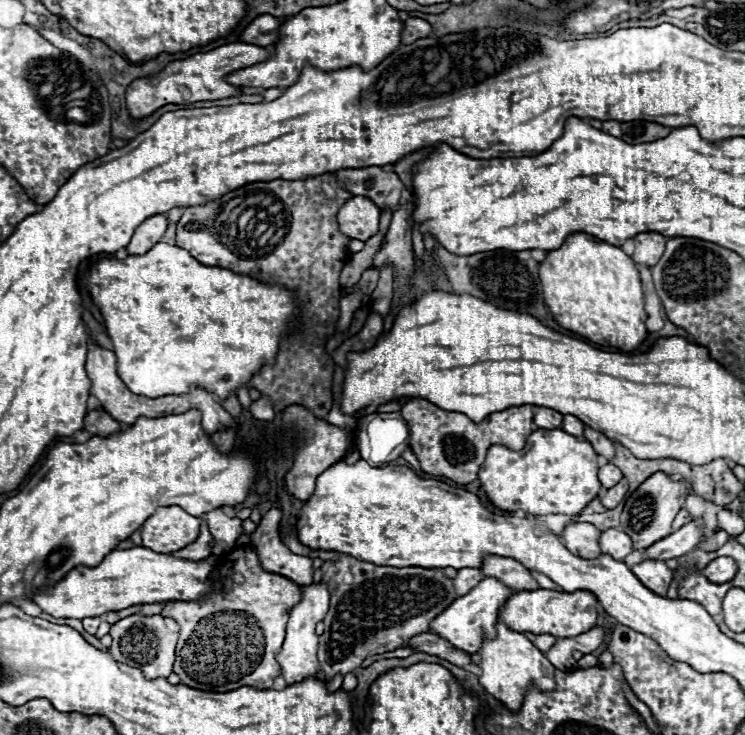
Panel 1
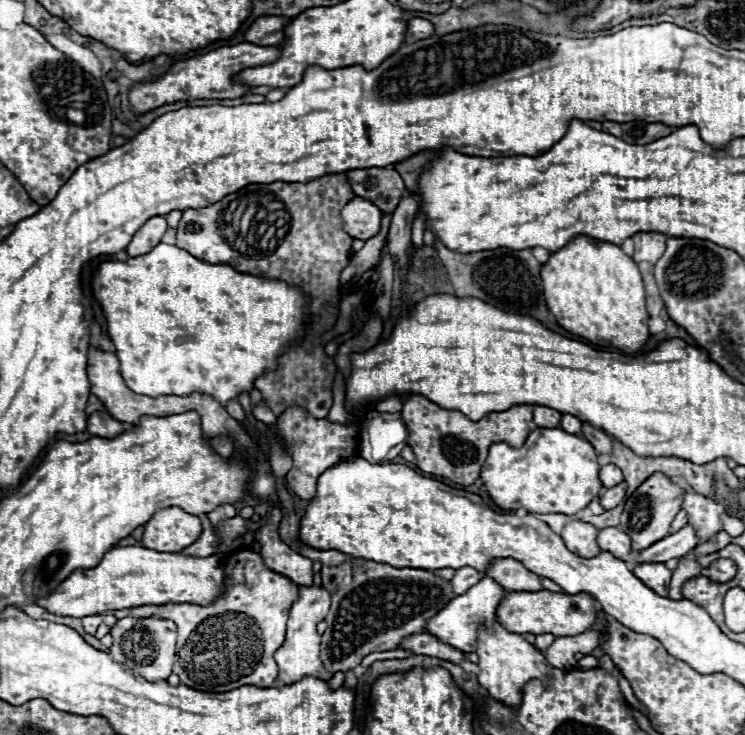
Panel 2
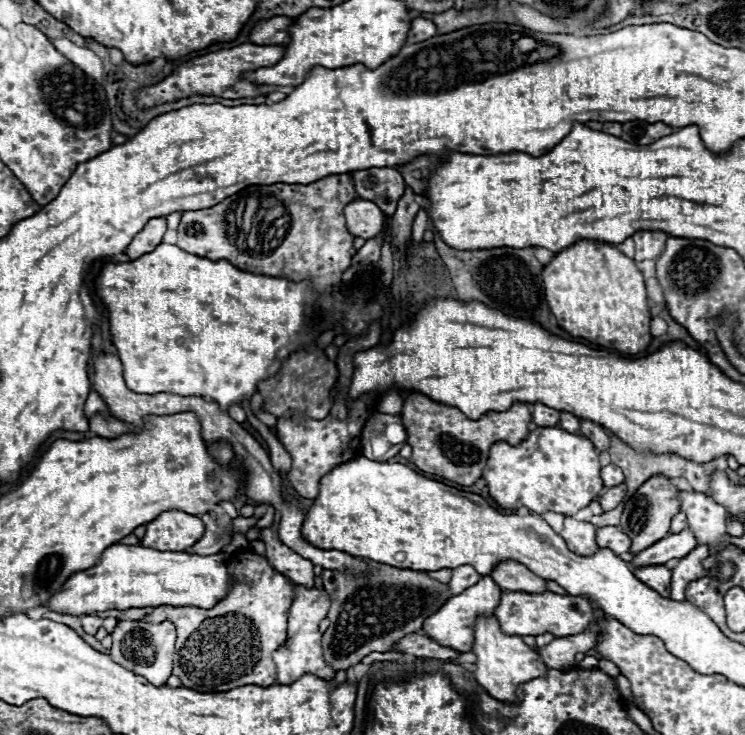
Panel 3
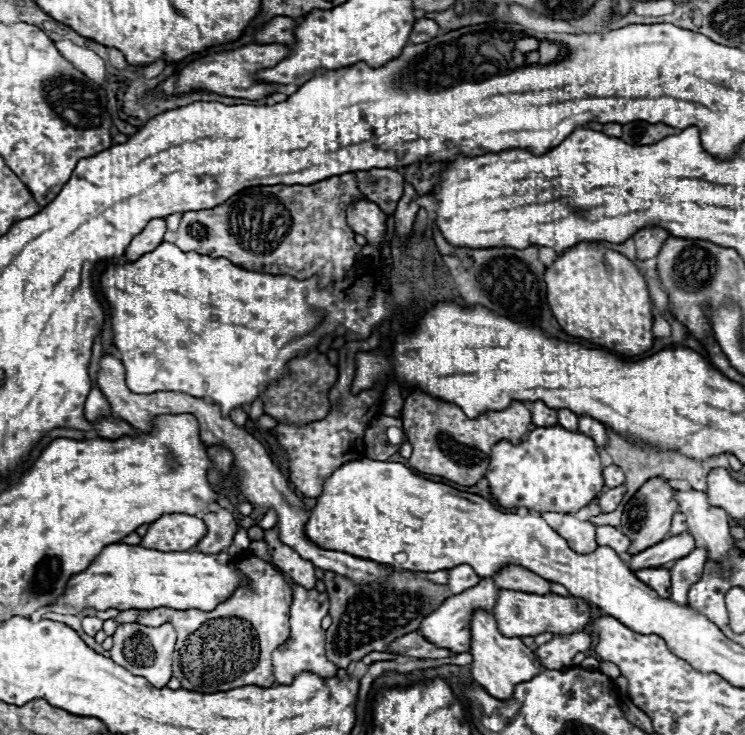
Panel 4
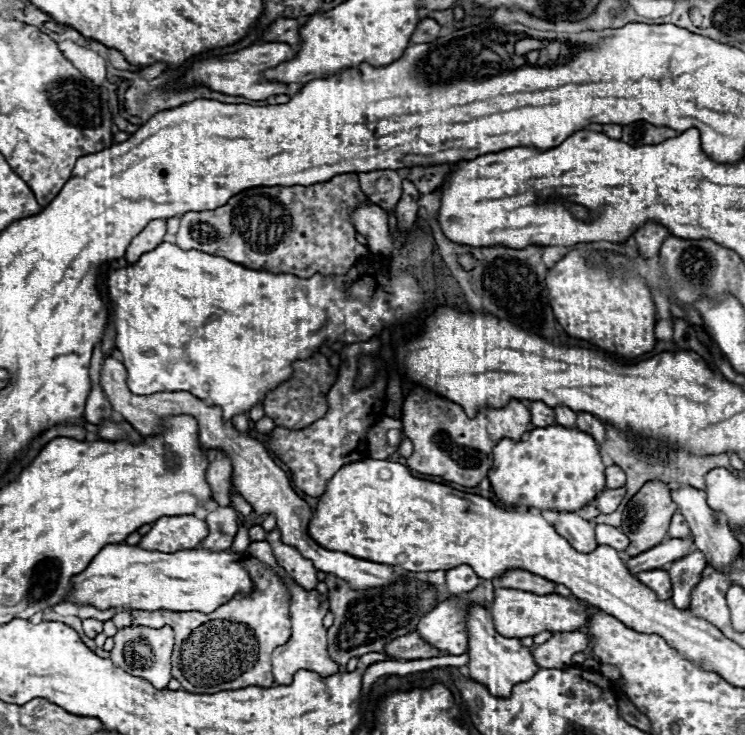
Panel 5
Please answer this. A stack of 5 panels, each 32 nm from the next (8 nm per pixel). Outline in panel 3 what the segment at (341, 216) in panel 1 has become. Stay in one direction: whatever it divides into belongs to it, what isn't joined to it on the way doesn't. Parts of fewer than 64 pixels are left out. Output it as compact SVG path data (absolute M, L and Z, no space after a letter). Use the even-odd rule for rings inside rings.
M356 198L354 202L350 202L350 206L346 206L344 210L344 218L346 218L346 228L350 230L350 234L358 238L370 240L382 232L384 212L370 200Z

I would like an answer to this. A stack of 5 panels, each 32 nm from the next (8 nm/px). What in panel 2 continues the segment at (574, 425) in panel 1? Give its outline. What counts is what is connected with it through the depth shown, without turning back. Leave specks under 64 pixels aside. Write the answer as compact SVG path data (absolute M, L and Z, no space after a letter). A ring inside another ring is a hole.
M562 414L560 428L566 430L568 434L576 434L576 436L582 434L582 422L576 416L570 416L570 414Z

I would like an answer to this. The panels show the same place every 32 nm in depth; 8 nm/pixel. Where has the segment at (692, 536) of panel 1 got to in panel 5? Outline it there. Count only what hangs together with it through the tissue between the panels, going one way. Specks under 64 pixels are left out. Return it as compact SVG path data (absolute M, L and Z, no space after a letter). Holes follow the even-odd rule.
M668 538L668 540L652 546L650 550L630 558L626 562L626 566L632 574L638 574L642 570L656 570L668 562L688 556L688 552L692 552L692 550L694 550L694 542L690 538Z

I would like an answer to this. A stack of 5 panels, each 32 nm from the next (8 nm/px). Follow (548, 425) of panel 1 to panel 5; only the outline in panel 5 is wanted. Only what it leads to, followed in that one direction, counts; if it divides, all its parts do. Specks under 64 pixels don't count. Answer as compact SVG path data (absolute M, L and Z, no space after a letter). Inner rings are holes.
M536 400L530 404L530 412L532 412L532 424L538 426L538 428L544 428L544 426L552 426L556 424L556 418L554 418L554 410L548 408L544 402Z

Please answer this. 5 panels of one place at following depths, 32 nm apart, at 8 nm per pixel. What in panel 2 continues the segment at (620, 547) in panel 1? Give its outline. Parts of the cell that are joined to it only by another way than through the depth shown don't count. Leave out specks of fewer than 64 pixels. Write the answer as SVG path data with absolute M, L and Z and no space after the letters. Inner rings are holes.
M604 528L604 530L600 530L598 544L600 544L602 550L614 554L616 558L622 558L622 556L632 552L630 538L622 530L618 530L618 528Z

